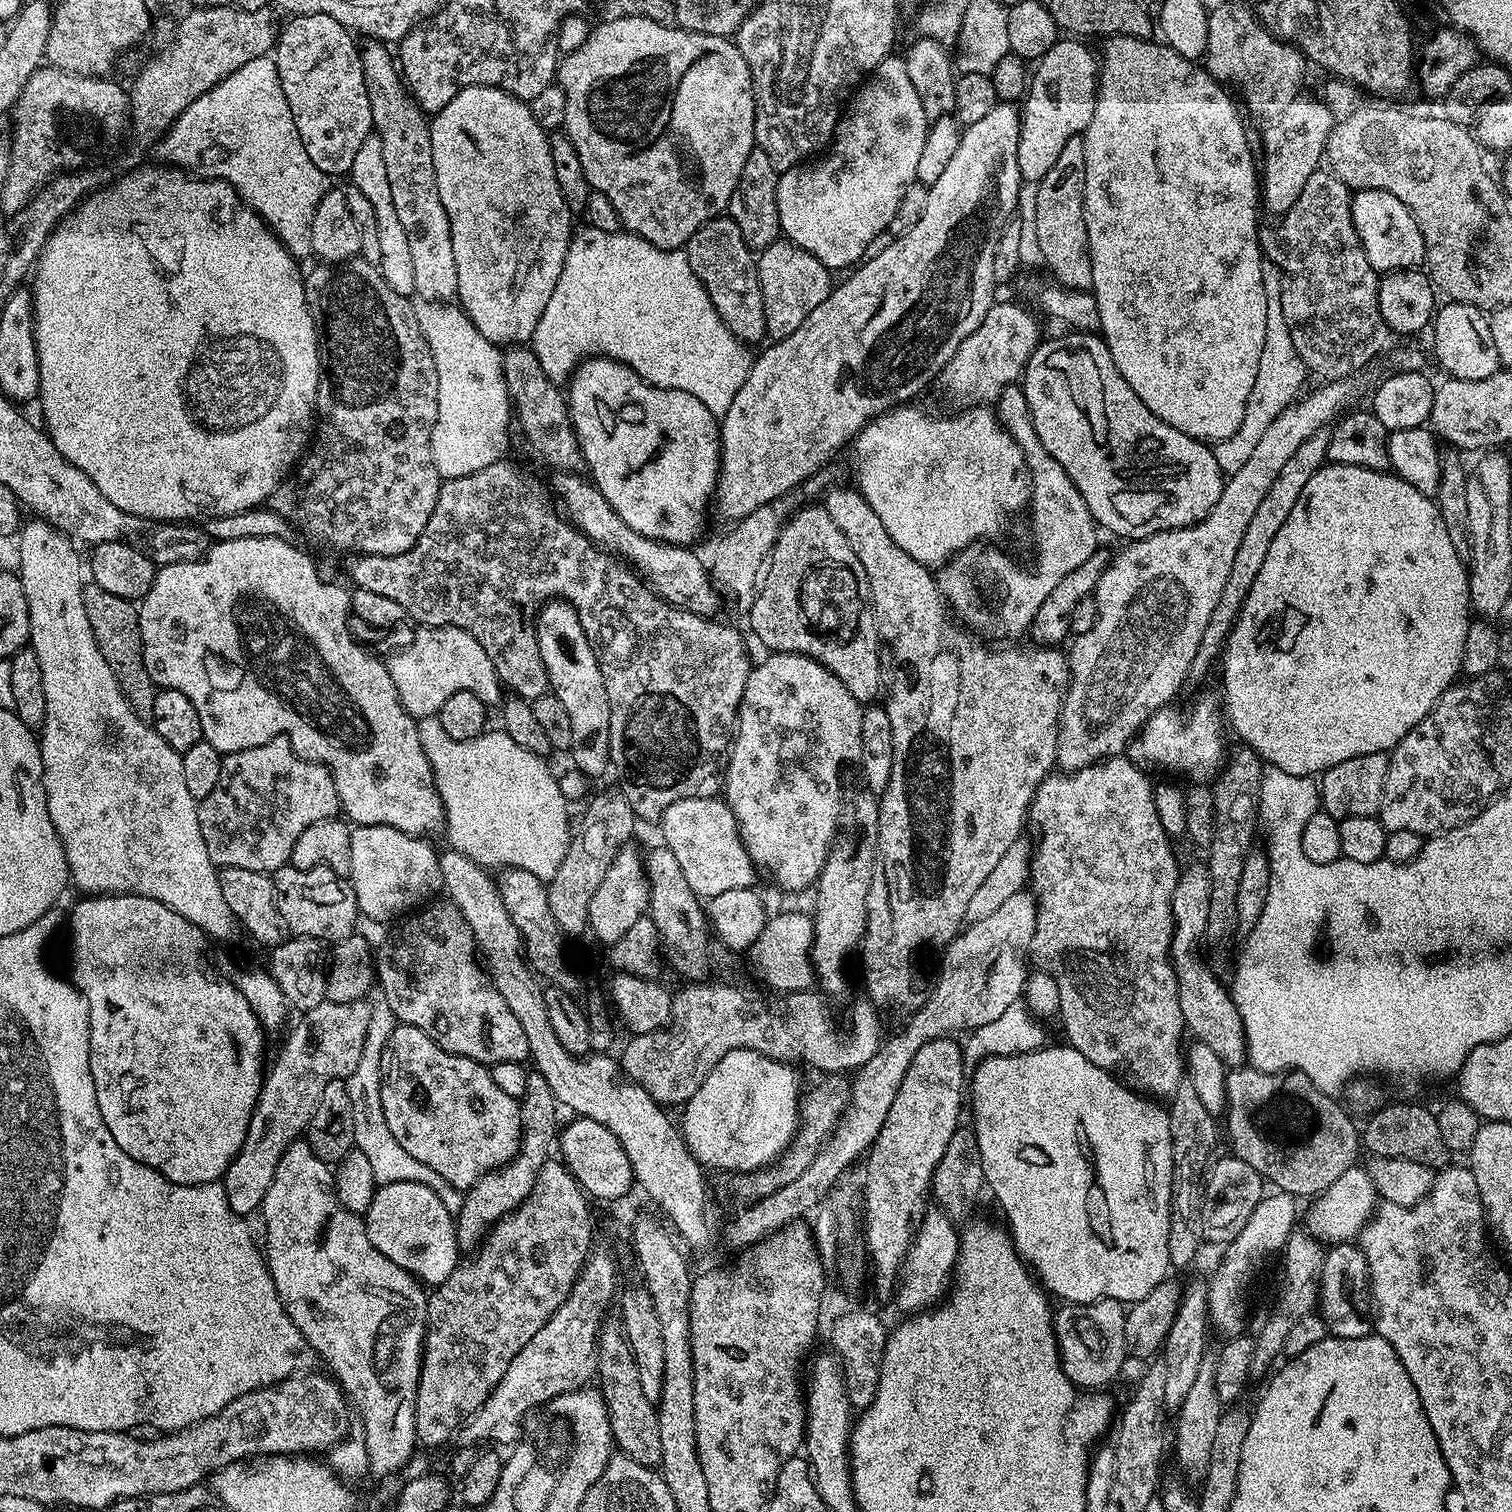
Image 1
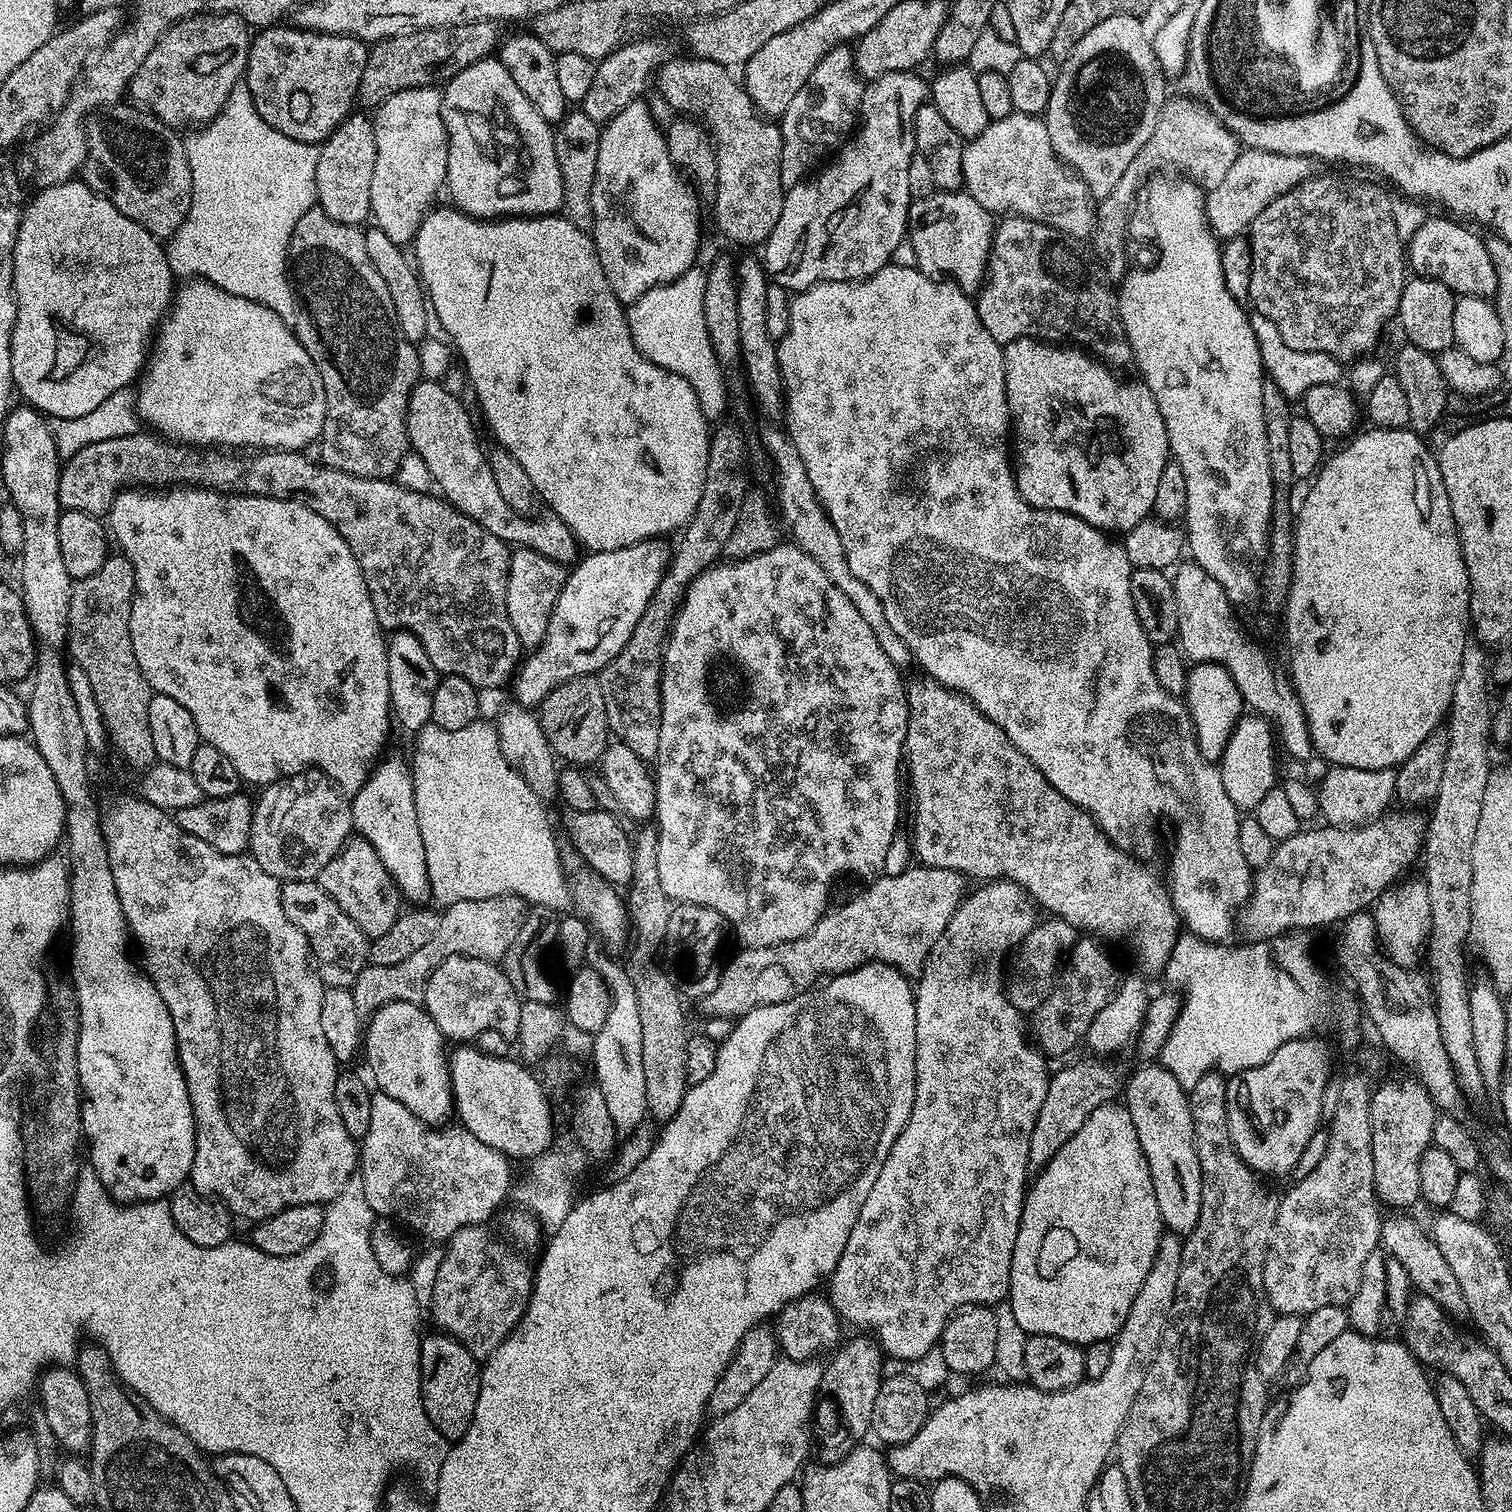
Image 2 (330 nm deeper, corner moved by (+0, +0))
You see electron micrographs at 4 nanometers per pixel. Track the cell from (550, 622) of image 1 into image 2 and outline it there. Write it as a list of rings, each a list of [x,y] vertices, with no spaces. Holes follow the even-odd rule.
[[[517,547],[512,552],[506,586],[506,610],[510,626],[514,626],[514,634],[518,634],[525,649],[539,648],[550,622],[550,614],[554,610],[554,602],[558,602],[558,594],[567,581],[565,565],[538,554],[532,548]]]

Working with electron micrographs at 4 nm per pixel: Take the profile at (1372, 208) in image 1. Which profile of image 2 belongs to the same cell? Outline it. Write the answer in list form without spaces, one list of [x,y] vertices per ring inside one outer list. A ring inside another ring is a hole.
[[[1444,214],[1439,215],[1433,220],[1432,217],[1425,218],[1422,226],[1418,226],[1418,230],[1414,230],[1414,234],[1407,240],[1407,267],[1415,275],[1425,276],[1434,282],[1442,282],[1442,286],[1456,293],[1457,297],[1495,297],[1498,274],[1494,274],[1494,262],[1490,262],[1487,243],[1483,239],[1480,241],[1467,228],[1467,223],[1457,222]]]

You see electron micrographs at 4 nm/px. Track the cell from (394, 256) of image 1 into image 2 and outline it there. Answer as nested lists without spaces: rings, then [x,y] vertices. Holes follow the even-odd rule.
[[[429,86],[427,88],[407,88],[398,94],[394,94],[390,98],[386,98],[386,102],[382,102],[380,107],[375,109],[374,112],[374,138],[378,146],[378,162],[374,162],[374,178],[370,181],[371,219],[374,221],[375,227],[380,228],[382,234],[386,234],[386,238],[390,238],[390,242],[394,242],[401,246],[408,246],[415,241],[418,230],[424,221],[424,217],[428,215],[433,205],[437,203],[436,195],[442,192],[448,179],[448,135],[446,134],[446,126],[442,118],[441,89],[436,86]]]

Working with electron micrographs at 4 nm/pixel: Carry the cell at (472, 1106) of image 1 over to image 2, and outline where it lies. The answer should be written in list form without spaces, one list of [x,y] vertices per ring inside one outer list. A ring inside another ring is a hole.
[[[390,1002],[373,1012],[362,1037],[363,1055],[368,1055],[375,1087],[402,1102],[410,1114],[433,1126],[444,1126],[454,1116],[452,1075],[448,1069],[449,1049],[434,1018],[423,1006],[410,1002]]]

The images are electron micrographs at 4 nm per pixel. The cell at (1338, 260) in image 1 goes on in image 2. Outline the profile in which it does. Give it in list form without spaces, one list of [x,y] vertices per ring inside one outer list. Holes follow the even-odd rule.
[[[1313,175],[1298,186],[1294,186],[1286,194],[1274,198],[1258,218],[1254,218],[1250,229],[1252,246],[1252,269],[1250,270],[1250,294],[1248,300],[1256,307],[1261,316],[1268,316],[1274,326],[1278,326],[1278,334],[1282,334],[1282,342],[1299,352],[1321,352],[1330,354],[1341,362],[1355,362],[1367,357],[1376,348],[1380,335],[1388,323],[1393,323],[1398,302],[1402,298],[1406,279],[1406,244],[1398,234],[1398,226],[1394,222],[1393,197],[1388,197],[1376,184],[1368,180],[1343,180],[1340,176]]]

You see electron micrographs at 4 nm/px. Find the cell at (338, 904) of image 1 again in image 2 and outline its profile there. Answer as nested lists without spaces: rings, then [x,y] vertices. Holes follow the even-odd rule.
[[[353,835],[340,849],[340,853],[330,862],[326,862],[326,866],[319,874],[318,883],[370,938],[386,934],[386,930],[394,926],[402,911],[402,897],[396,889],[394,878],[390,878],[390,870],[382,866],[378,850],[374,850],[370,842],[366,842],[358,835]]]

